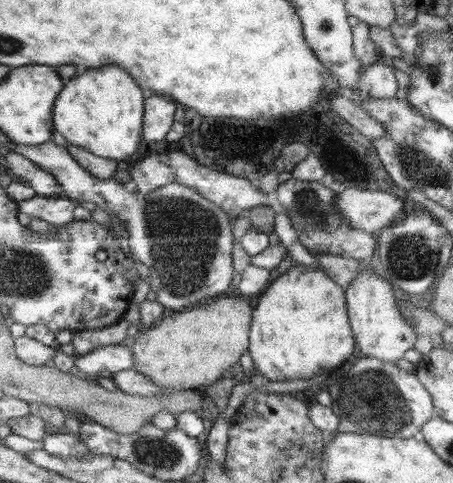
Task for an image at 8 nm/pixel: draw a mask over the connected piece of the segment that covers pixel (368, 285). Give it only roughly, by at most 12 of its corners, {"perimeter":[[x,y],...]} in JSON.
{"perimeter":[[368,265],[343,291],[364,357],[397,365],[416,335]]}

